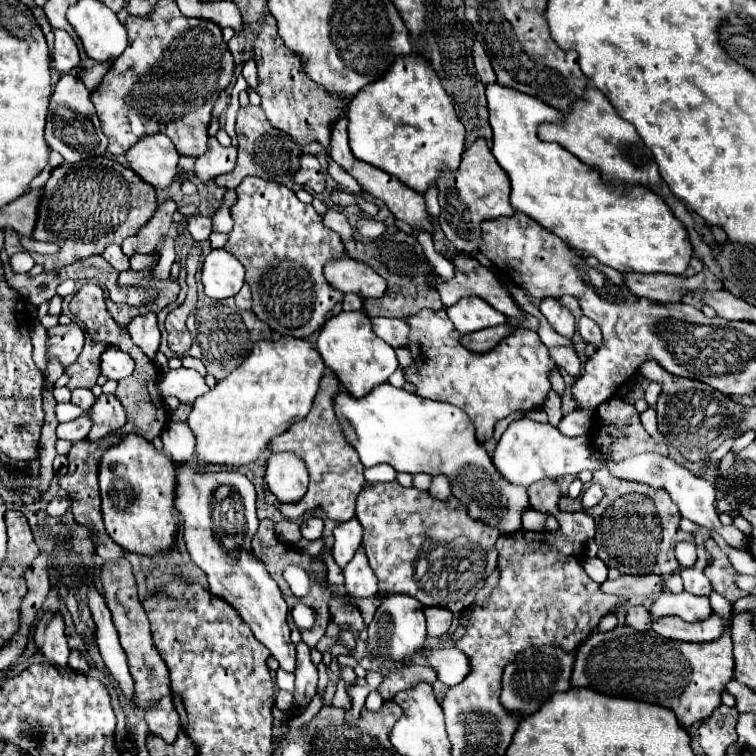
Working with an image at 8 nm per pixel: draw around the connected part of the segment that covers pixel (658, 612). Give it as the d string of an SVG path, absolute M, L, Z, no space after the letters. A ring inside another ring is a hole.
M662 590L658 594L658 600L650 606L650 620L654 618L666 618L666 616L678 616L686 622L698 622L712 614L710 600L692 596L688 592L666 592Z

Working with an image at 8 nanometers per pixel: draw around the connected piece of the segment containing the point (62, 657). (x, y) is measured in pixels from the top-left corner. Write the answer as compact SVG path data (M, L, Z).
M44 614L34 630L34 644L38 652L52 664L68 666L68 640L64 634L64 620L60 614Z

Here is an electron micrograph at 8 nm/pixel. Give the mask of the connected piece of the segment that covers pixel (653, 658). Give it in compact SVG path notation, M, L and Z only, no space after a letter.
M616 626L610 632L592 632L576 650L576 662L572 672L572 686L574 688L592 688L602 694L622 696L644 700L650 704L660 704L670 708L682 726L692 726L712 714L714 708L720 706L720 694L724 692L724 684L732 678L734 672L734 658L732 658L732 640L730 632L726 630L716 642L680 642L680 640L666 640L660 638L654 630L638 632L630 626Z

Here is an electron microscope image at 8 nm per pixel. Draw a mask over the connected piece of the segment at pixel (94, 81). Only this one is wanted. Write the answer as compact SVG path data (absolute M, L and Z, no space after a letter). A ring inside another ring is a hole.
M80 50L80 58L82 60L78 64L78 78L92 92L100 84L100 80L104 78L104 74L110 70L112 62L96 62L96 60L88 58L84 50Z

